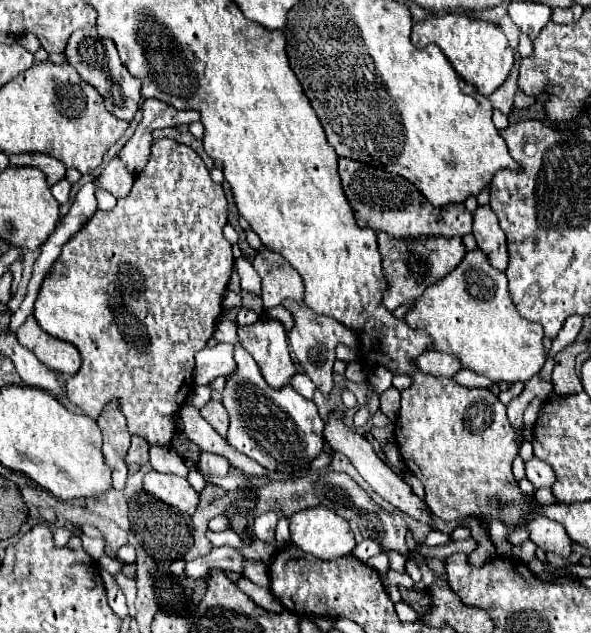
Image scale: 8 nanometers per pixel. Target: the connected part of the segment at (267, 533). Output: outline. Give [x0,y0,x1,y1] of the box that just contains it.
[254,508,282,546]

